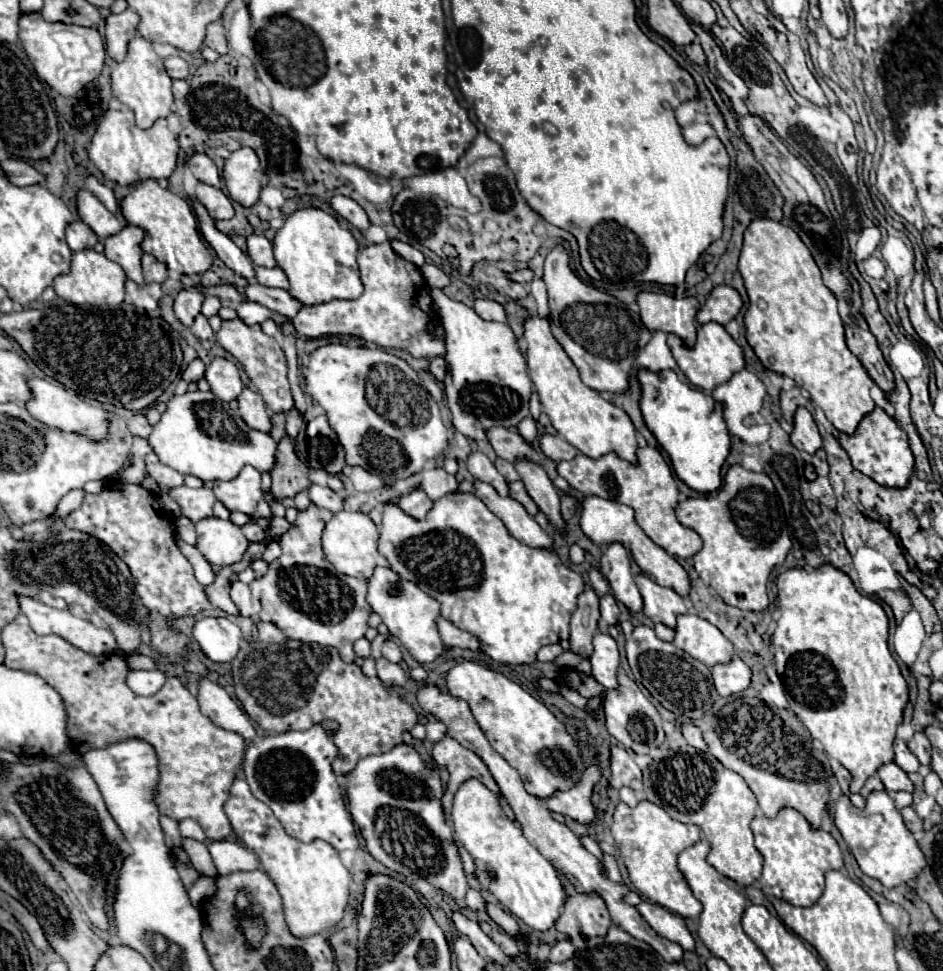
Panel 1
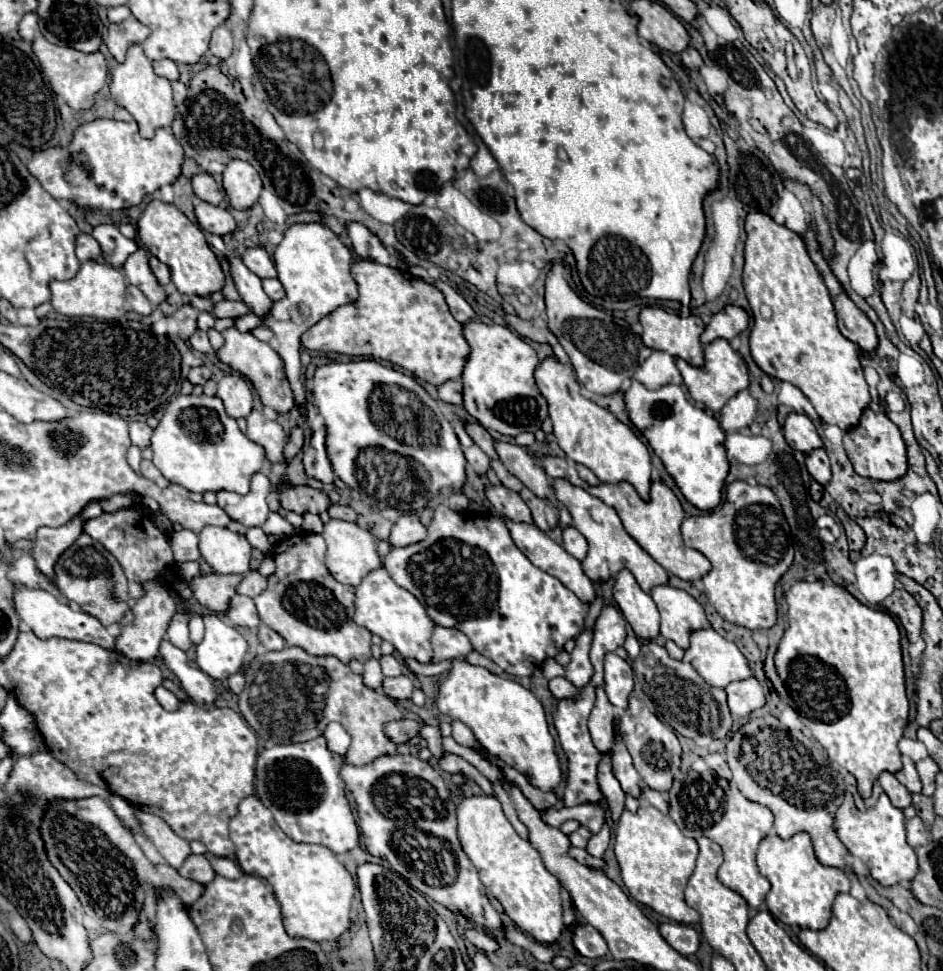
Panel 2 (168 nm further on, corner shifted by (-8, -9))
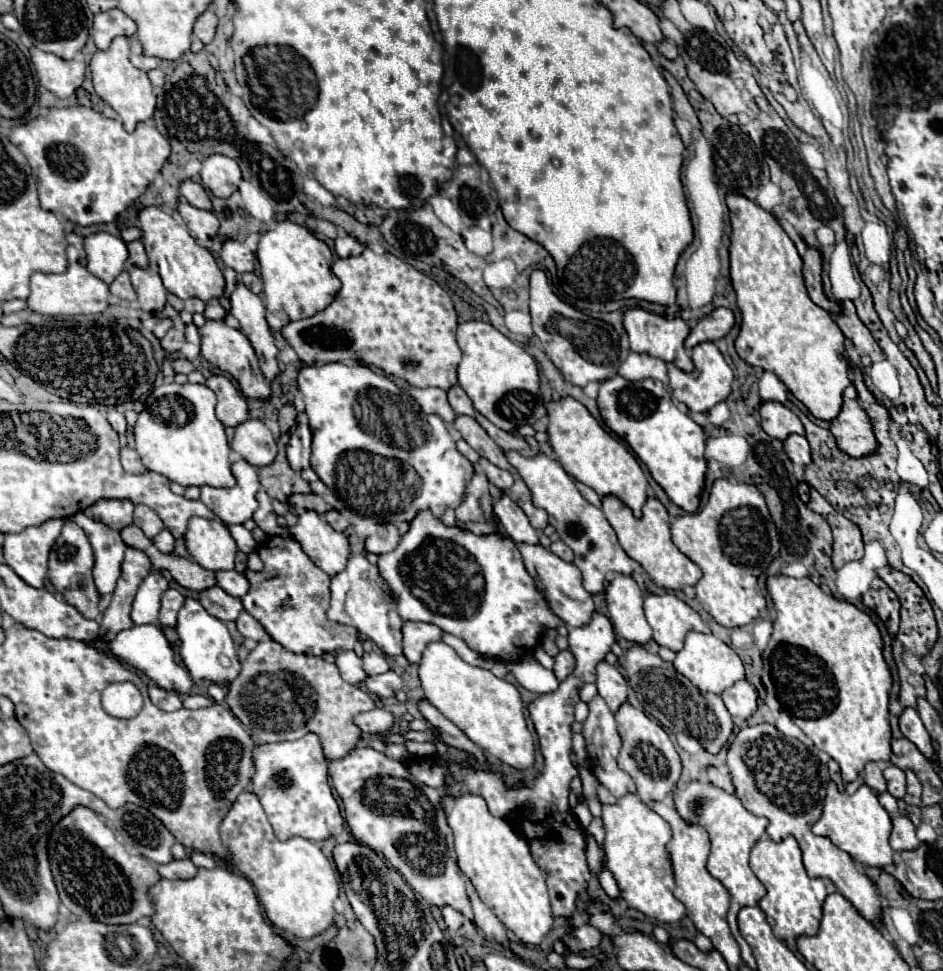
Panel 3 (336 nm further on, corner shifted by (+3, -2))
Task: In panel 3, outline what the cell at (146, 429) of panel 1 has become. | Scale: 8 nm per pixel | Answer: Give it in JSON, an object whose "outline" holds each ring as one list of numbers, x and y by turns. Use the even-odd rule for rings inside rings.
{"outline":[[110,410,110,412,108,412,108,422,112,424,112,428,114,428,118,434,126,434,128,424,126,424,124,414,120,414,120,412,116,412,116,410]]}

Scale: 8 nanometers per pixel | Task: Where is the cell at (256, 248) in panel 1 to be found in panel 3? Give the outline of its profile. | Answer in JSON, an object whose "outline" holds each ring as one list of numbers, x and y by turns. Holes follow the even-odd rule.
{"outline":[[226,240,226,242,222,244,220,256,222,256,222,260,226,262,226,266,234,268,238,274,254,272,256,258,254,258,254,254,244,246,244,242,238,242,238,240]]}

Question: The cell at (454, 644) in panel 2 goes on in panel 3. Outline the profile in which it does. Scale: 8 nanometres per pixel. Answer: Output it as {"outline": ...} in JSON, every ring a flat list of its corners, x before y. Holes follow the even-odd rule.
{"outline":[[404,622,402,634,404,634,404,656,408,658,408,662,420,662,424,648,430,642,442,640,442,630,426,622]]}

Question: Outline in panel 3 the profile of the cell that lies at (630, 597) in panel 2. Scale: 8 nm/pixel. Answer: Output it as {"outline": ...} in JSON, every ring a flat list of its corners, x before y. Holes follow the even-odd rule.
{"outline":[[616,574,606,586,606,604,614,630,634,644,646,644,652,628,642,610,642,592,632,576]]}

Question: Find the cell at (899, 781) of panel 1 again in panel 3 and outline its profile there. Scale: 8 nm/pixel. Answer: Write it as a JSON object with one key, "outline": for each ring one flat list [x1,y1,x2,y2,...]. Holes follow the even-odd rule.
{"outline":[[868,762,866,766,866,776,864,776,866,784,876,792,876,794,882,794,886,792,886,782,884,782,884,776,882,776,882,770,876,762]]}

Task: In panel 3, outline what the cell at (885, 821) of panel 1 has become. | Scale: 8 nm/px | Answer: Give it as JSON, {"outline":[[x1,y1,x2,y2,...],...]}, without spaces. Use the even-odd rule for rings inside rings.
{"outline":[[828,782,828,794,824,800,822,816,812,826,814,834,828,836,832,844,836,844,840,850,848,852,856,862,872,868,884,868,888,864,894,864,894,850,888,844,888,836,892,832,892,818,878,802,878,796,872,792,870,786,860,786,860,790,852,796,838,792,836,784]]}

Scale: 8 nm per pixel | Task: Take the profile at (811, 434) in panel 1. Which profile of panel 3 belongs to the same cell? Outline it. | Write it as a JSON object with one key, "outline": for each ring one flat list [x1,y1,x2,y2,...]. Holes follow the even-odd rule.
{"outline":[[766,402,760,408,762,428,768,436,784,440,788,434,806,434,800,418,780,402]]}

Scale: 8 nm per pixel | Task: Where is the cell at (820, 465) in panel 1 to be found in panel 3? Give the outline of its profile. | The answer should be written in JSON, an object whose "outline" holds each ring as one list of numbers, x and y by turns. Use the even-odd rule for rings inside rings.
{"outline":[[798,434,788,436,784,440,784,450,792,462,802,462,806,466,812,462,812,450,810,450,810,444,804,436,798,436]]}

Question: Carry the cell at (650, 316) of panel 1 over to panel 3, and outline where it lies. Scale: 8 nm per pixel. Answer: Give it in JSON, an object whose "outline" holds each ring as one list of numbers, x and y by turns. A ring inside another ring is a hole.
{"outline":[[632,308,624,314,624,328,626,328,628,338,630,338,630,350,646,352,650,356,662,358,664,362,674,362,684,372,690,372,694,368,692,358,684,350,684,338,688,336,690,328,682,318,672,318,670,320,666,316,658,316,658,314,646,312,642,308]]}

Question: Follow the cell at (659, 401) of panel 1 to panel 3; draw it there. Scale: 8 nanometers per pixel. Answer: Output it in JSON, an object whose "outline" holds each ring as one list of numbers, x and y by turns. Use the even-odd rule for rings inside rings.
{"outline":[[612,376,602,382,598,392,598,408,602,420,614,434,628,442,634,454,648,466,652,478,664,488,668,498,686,512,696,512,706,474,706,434,702,426,676,408,666,386,652,378,628,382,626,378]]}

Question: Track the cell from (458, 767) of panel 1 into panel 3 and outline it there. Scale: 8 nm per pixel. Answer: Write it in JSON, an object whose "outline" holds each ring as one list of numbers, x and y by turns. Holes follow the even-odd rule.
{"outline":[[376,708,370,712,362,712,354,718,354,722,360,726,360,730,368,736,386,736,392,732,394,716,388,710]]}

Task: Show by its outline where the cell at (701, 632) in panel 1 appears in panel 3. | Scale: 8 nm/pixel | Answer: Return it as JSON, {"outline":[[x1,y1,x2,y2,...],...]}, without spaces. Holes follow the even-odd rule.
{"outline":[[688,632,684,648,676,652,674,658,674,668,686,676,694,686,700,688,700,692,714,692,720,694,722,690,730,688,734,682,744,678,744,664,740,656,720,638,714,634,702,634,702,632]]}

